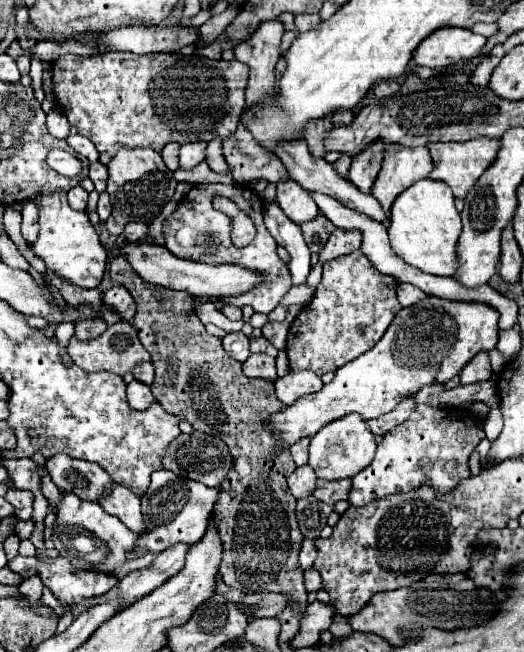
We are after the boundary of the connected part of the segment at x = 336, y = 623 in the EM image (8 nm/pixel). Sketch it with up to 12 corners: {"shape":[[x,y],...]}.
{"shape":[[335,613],[332,636],[350,636],[348,617]]}

